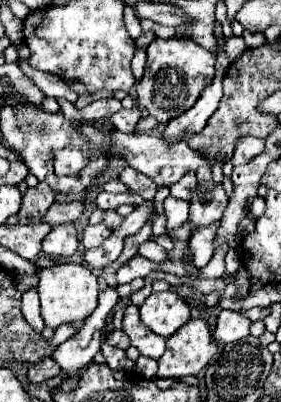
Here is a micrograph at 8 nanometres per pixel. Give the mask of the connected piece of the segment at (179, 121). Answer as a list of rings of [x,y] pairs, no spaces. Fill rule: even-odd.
[[[216,24],[214,28],[214,34],[218,40],[219,53],[217,54],[217,62],[215,62],[215,78],[211,82],[211,86],[207,86],[207,90],[203,92],[203,98],[199,98],[199,102],[195,102],[195,106],[187,112],[183,112],[179,118],[173,118],[171,122],[167,122],[165,130],[163,130],[163,140],[173,146],[177,142],[183,142],[187,140],[189,136],[193,134],[199,134],[207,120],[211,118],[211,114],[217,110],[219,102],[221,102],[221,80],[227,72],[227,66],[229,66],[229,60],[225,58],[225,52],[223,50],[222,39],[225,37],[221,24]]]

